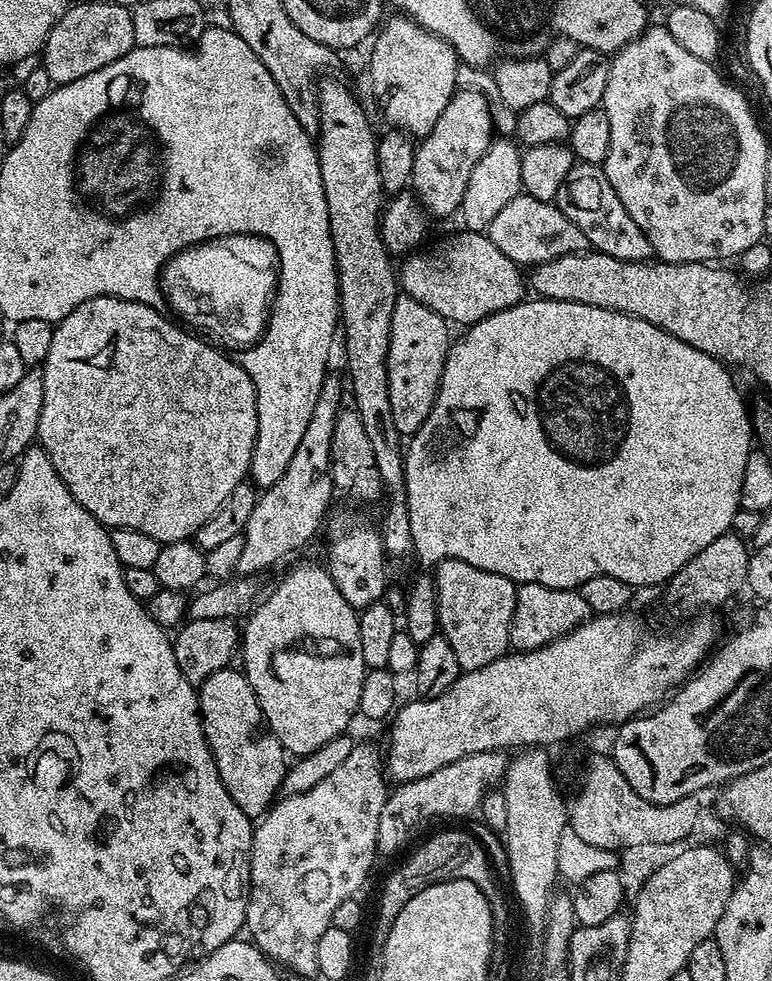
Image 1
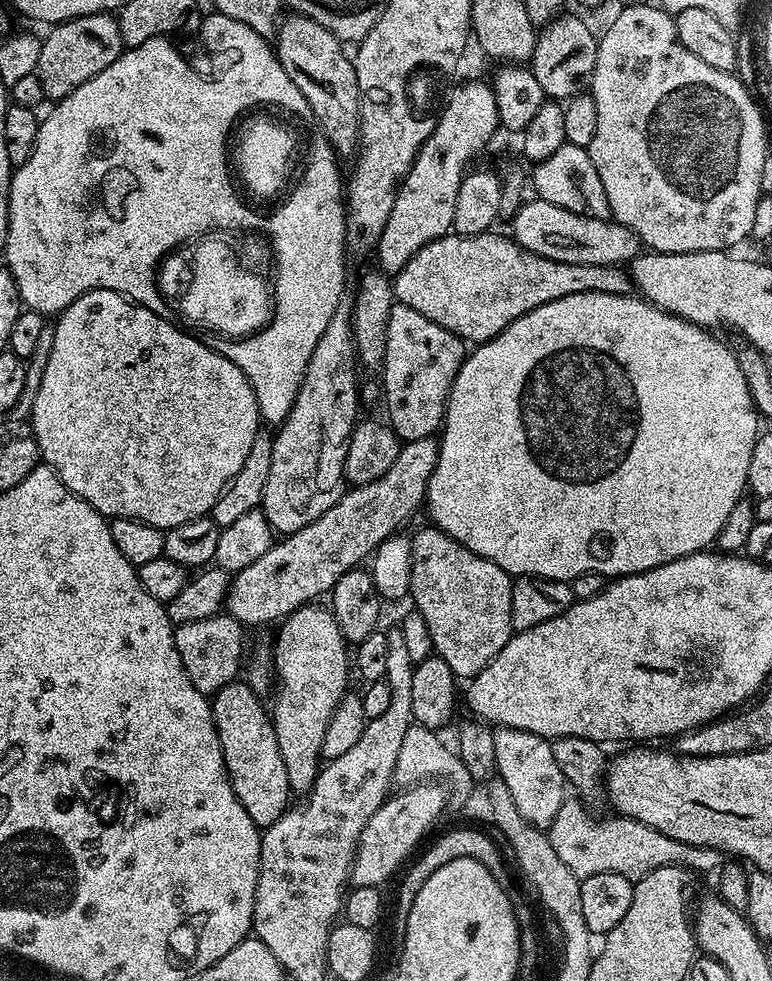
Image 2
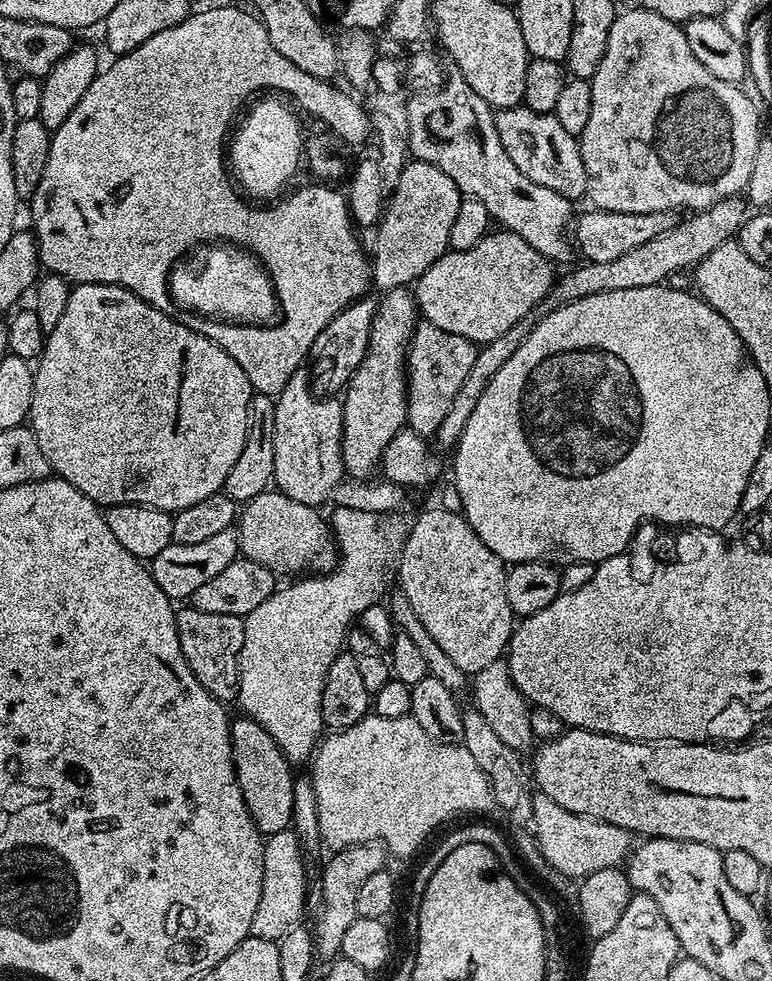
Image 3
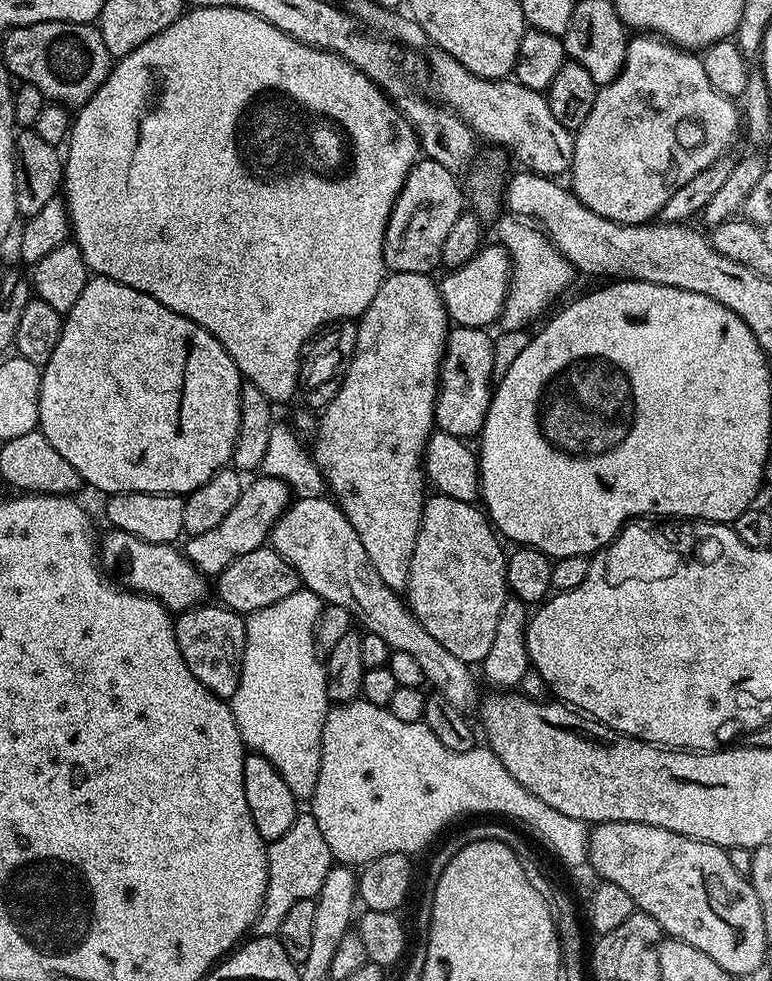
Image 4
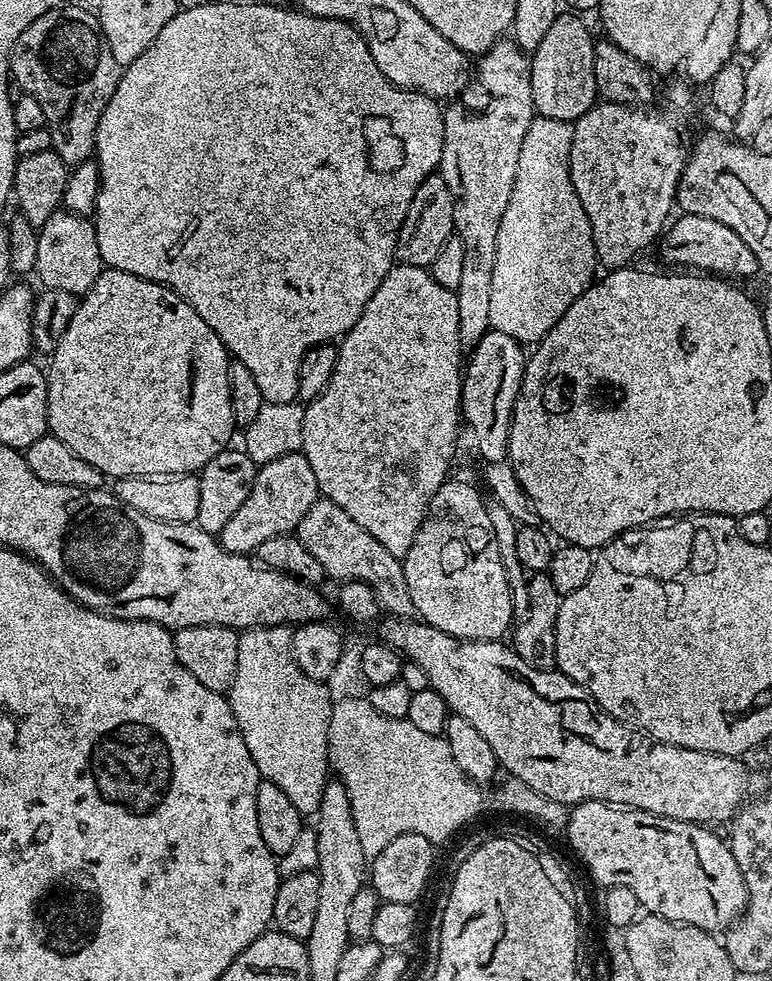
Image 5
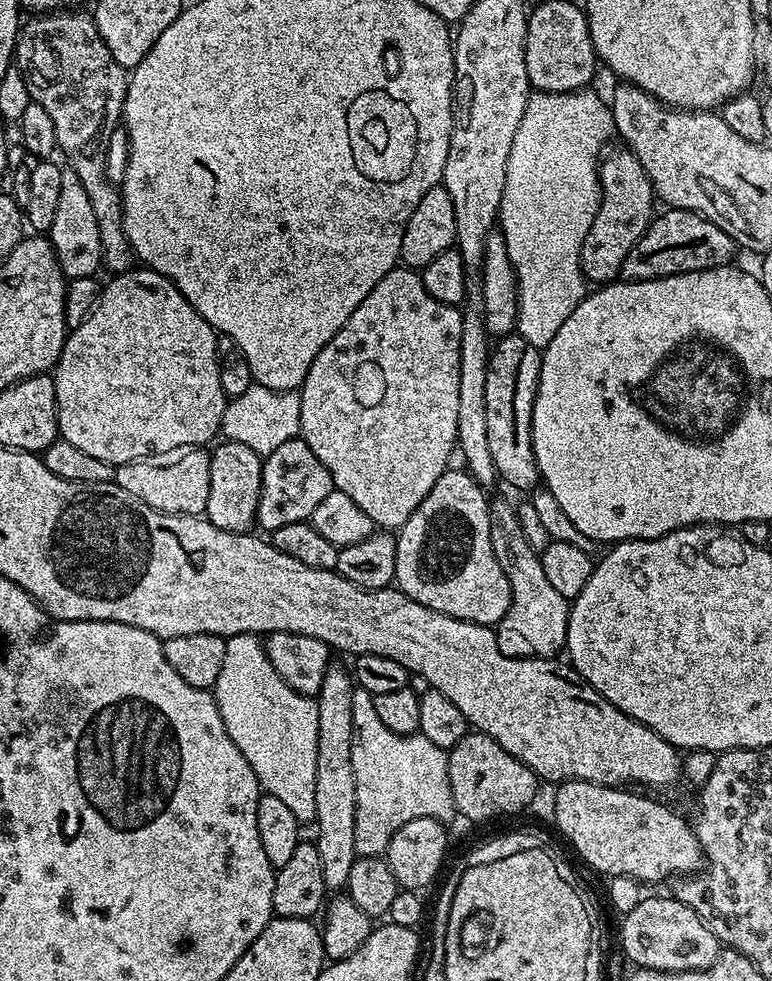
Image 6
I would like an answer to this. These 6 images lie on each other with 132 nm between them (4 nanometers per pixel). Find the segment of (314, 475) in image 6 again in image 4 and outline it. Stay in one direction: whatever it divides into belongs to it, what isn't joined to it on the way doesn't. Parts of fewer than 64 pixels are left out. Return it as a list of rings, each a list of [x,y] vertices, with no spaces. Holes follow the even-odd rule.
[[[263,474],[252,479],[245,483],[244,493],[238,498],[238,506],[234,506],[234,510],[230,510],[230,514],[226,514],[226,518],[222,518],[222,522],[218,522],[218,526],[214,526],[214,530],[206,530],[206,534],[188,536],[186,540],[188,545],[183,545],[182,551],[188,561],[204,573],[205,577],[215,578],[222,570],[226,570],[226,566],[230,566],[230,562],[234,562],[234,558],[242,558],[242,554],[250,554],[250,550],[265,547],[266,541],[272,535],[272,527],[276,524],[276,520],[289,506],[290,493],[285,480]]]

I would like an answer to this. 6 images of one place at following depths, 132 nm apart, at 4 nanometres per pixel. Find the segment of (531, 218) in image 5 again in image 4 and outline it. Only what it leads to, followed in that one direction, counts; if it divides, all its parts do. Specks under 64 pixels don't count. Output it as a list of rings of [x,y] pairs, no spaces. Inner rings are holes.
[[[504,214],[495,221],[495,238],[511,260],[511,280],[508,296],[498,319],[499,326],[508,332],[516,332],[536,320],[572,284],[572,263],[560,253],[539,228],[511,214]]]

